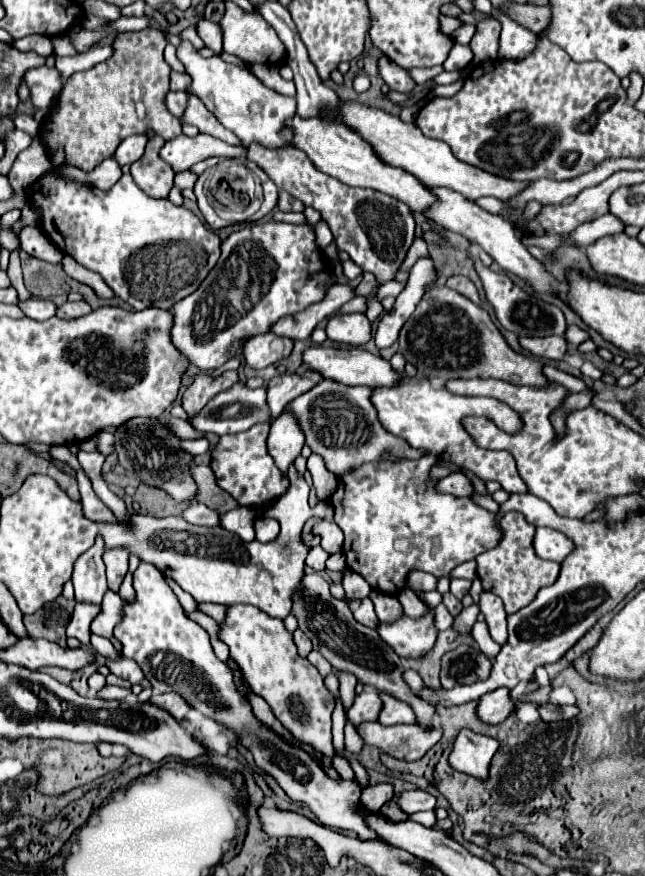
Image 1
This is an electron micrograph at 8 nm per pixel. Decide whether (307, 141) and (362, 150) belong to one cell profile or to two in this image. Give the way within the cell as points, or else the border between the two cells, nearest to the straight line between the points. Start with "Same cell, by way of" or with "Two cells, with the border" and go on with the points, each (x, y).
Same cell, by way of (334, 148)

